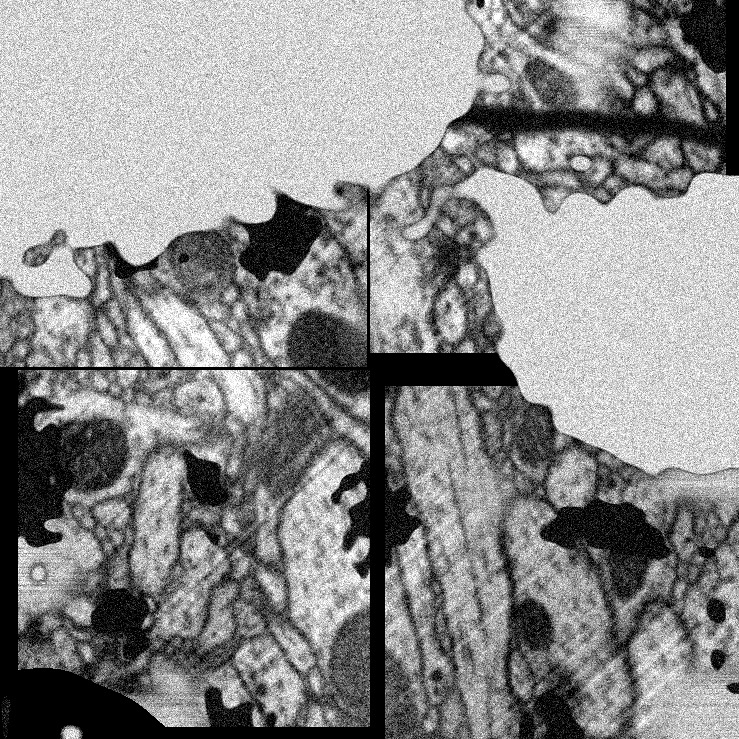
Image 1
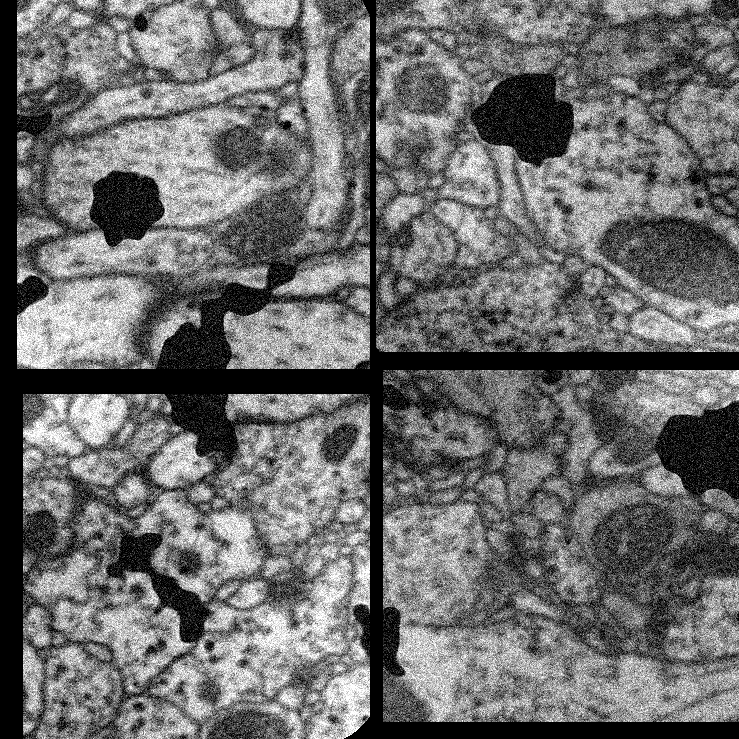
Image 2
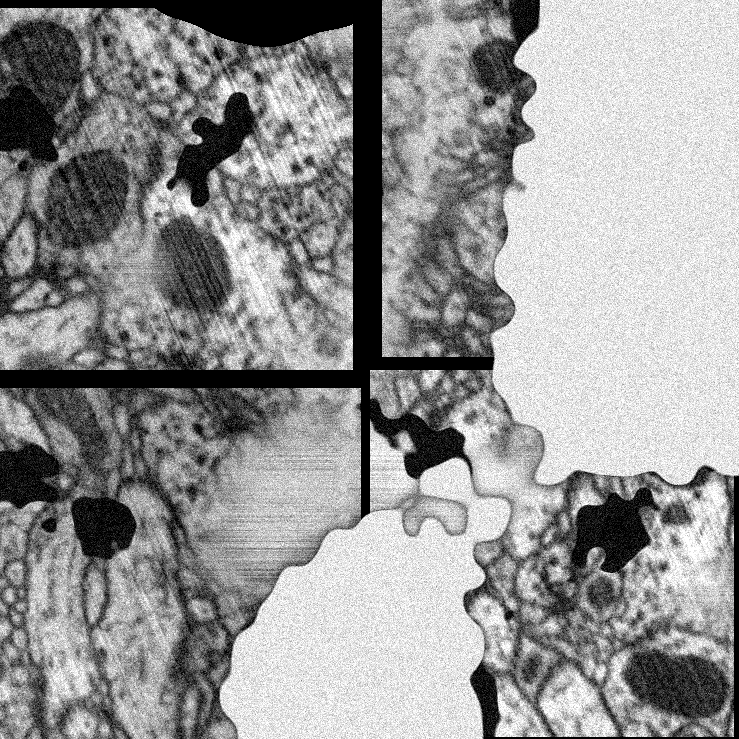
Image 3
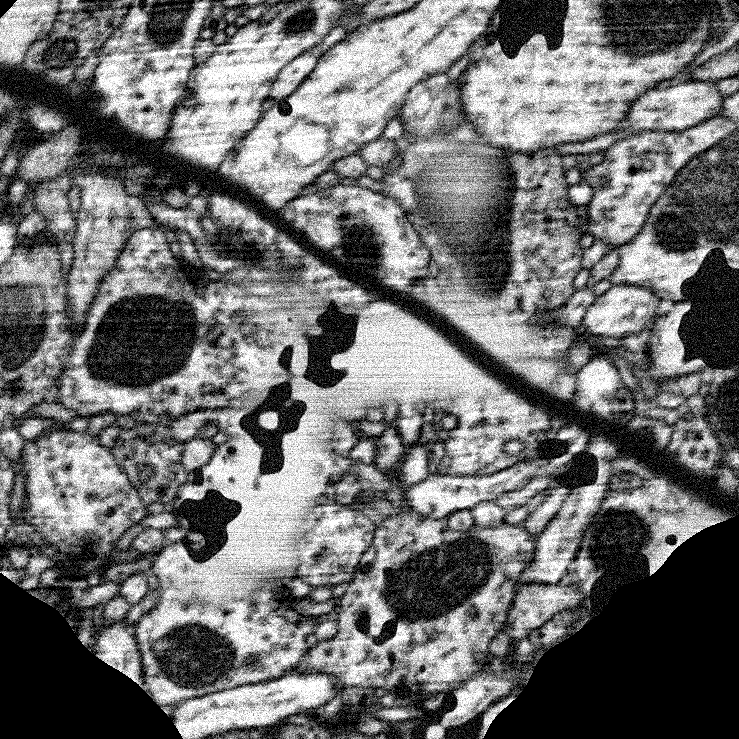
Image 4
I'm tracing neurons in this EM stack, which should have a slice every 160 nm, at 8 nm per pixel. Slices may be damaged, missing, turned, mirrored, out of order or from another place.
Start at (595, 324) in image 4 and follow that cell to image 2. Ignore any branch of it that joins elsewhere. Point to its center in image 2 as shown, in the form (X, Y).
(187, 458)

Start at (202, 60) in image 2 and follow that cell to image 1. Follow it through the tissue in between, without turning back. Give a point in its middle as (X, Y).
(182, 609)

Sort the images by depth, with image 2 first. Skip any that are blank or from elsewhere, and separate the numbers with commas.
2, 1, 3, 4

